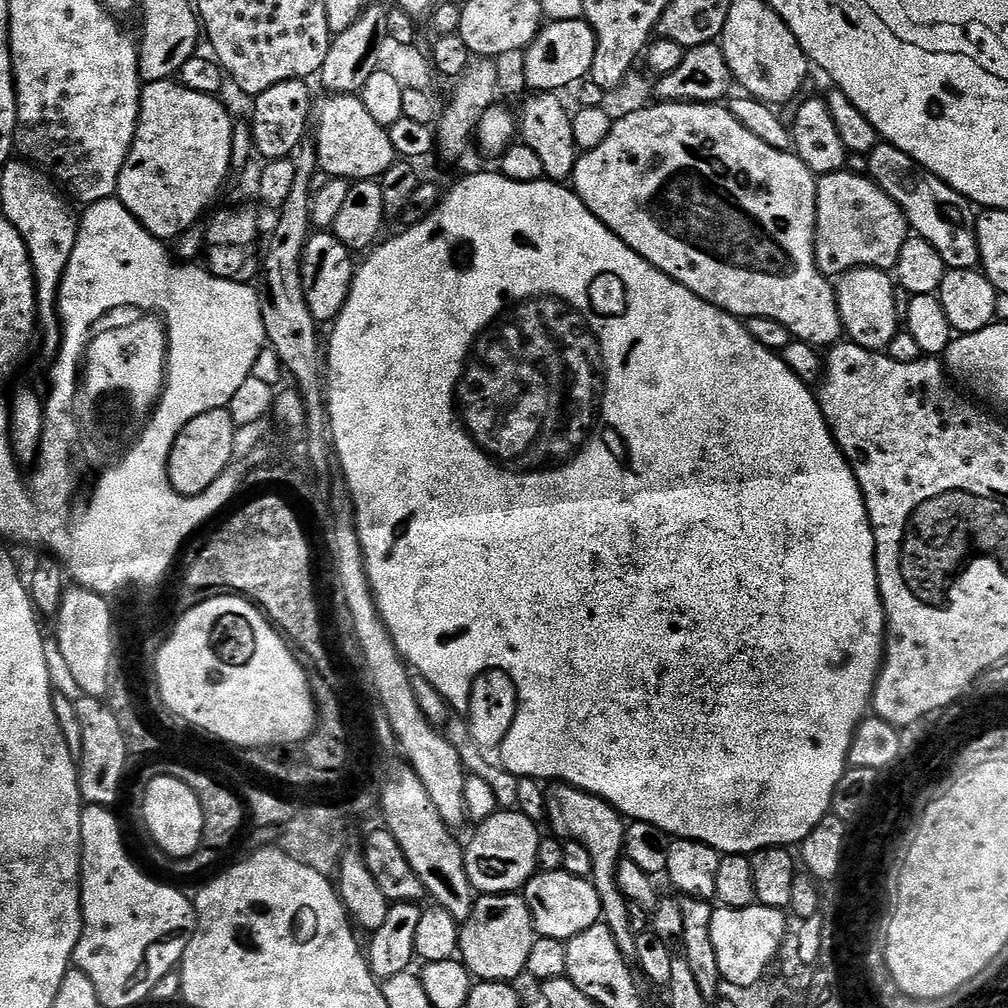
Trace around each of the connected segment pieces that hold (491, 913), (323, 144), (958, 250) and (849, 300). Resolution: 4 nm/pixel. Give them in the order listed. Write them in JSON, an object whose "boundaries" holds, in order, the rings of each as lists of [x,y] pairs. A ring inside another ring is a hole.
{"boundaries":[[[[512,894],[502,896],[484,896],[472,908],[468,921],[460,928],[459,959],[477,981],[502,984],[512,982],[515,976],[524,976],[530,956],[530,950],[536,944],[538,933],[532,927],[532,916],[527,912],[523,899]]],[[[328,94],[324,98],[314,108],[314,141],[319,169],[338,180],[379,181],[398,159],[388,141],[388,129],[368,117],[359,95]]],[[[877,143],[867,153],[867,175],[887,196],[894,198],[908,219],[908,227],[915,235],[921,236],[930,246],[938,250],[942,262],[948,268],[976,268],[980,263],[978,238],[976,237],[977,213],[971,200],[967,200],[958,190],[942,182],[932,172],[921,168],[914,158],[892,144]]],[[[875,266],[849,268],[839,277],[835,285],[836,305],[840,311],[843,331],[851,343],[873,350],[887,349],[888,343],[898,331],[894,306],[896,287],[893,277],[885,269]]]]}

